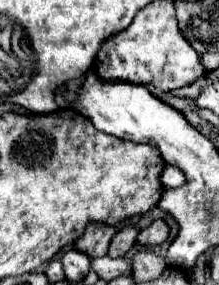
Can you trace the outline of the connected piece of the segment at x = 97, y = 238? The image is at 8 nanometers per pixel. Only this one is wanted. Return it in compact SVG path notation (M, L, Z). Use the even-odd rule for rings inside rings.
M89 224L87 230L85 230L85 234L73 244L73 248L81 250L89 258L99 258L99 256L107 254L107 246L109 246L109 242L111 242L113 236L115 236L113 226Z

